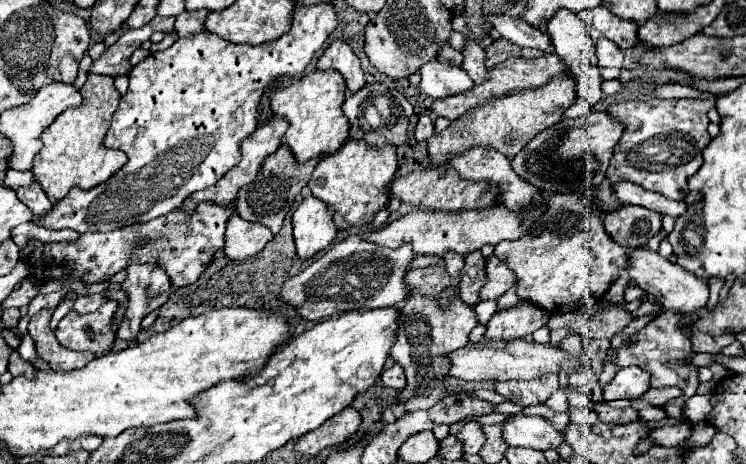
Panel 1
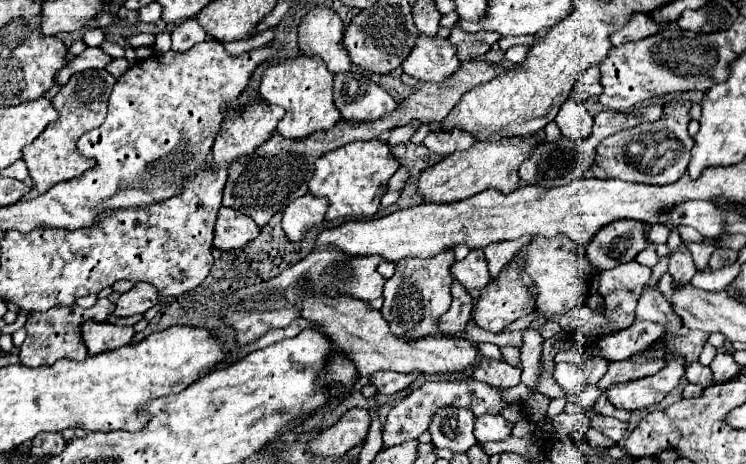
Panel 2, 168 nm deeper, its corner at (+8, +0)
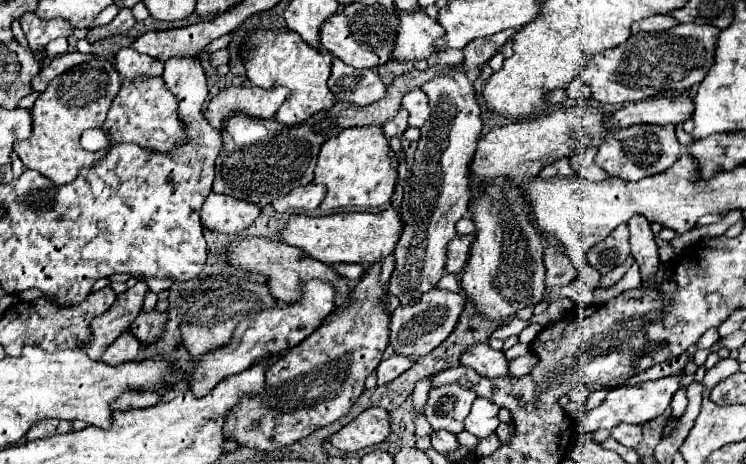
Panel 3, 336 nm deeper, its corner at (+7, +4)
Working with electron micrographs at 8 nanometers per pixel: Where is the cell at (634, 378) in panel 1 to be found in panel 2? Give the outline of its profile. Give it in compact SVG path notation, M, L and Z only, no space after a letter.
M673 358L673 360L669 360L669 364L663 370L659 370L653 376L609 386L605 390L605 396L615 408L625 408L625 410L649 408L649 406L661 402L665 398L665 394L671 392L679 384L679 378L683 374L685 374L683 360Z

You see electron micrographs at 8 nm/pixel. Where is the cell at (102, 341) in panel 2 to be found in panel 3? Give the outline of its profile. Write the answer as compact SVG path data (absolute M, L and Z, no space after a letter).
M124 332L122 336L118 336L104 352L102 360L106 364L124 364L128 360L134 360L138 356L138 350L140 350L140 342L130 334L130 332Z

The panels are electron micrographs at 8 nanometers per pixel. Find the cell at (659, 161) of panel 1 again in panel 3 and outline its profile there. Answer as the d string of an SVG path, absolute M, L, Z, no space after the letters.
M642 124L642 126L630 126L620 128L614 132L612 138L608 138L594 158L594 162L606 170L610 176L620 176L622 180L640 180L646 176L660 174L668 170L680 154L680 142L676 140L676 128L670 126L654 126L654 124Z

